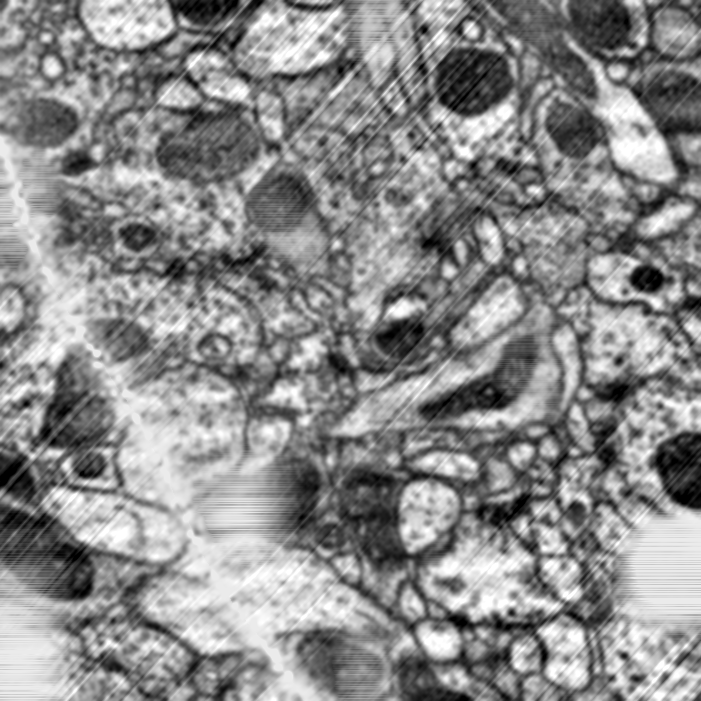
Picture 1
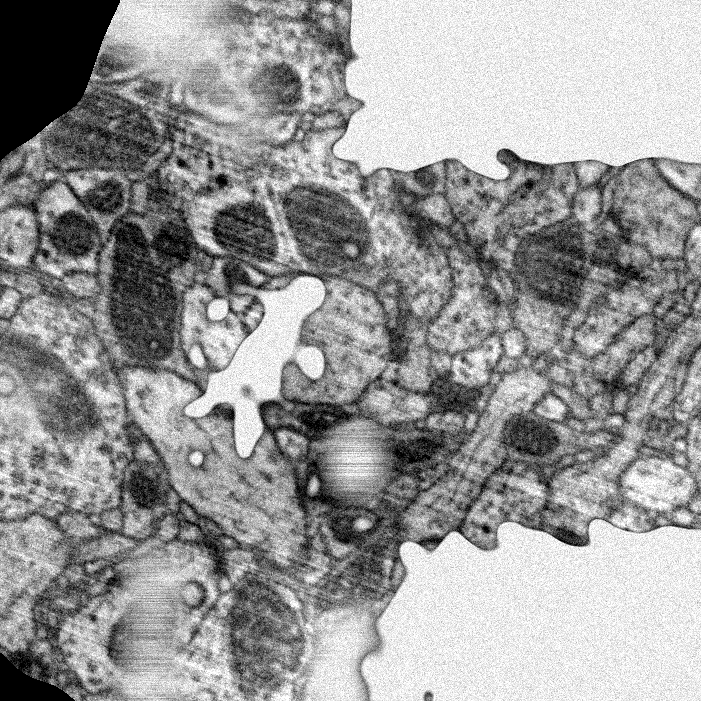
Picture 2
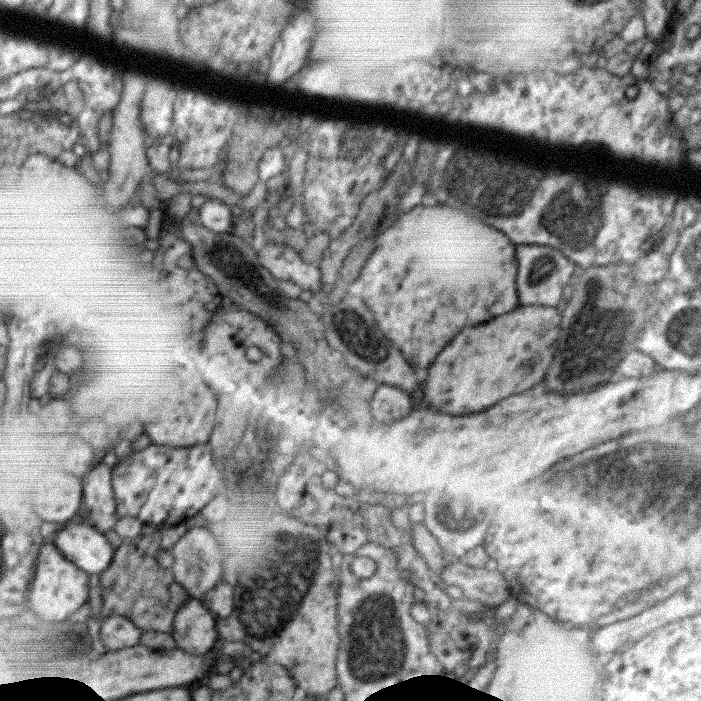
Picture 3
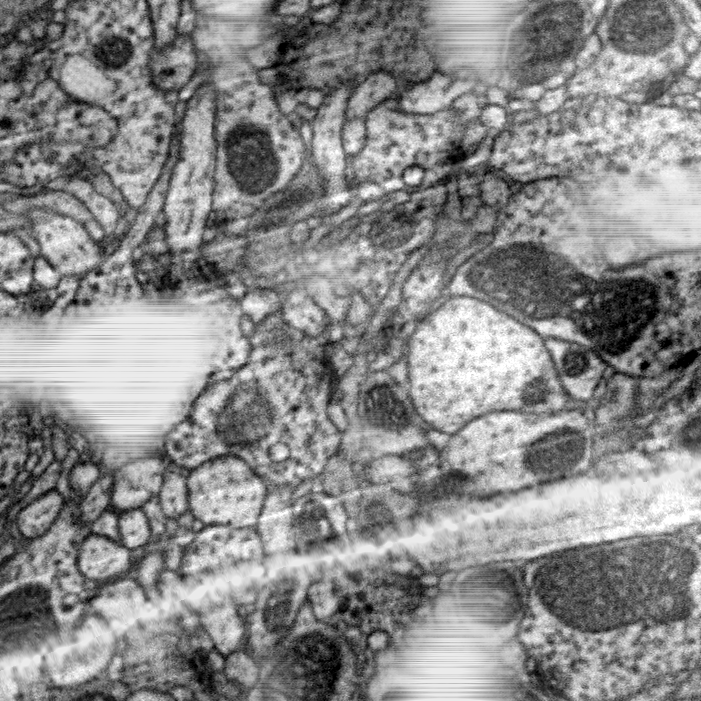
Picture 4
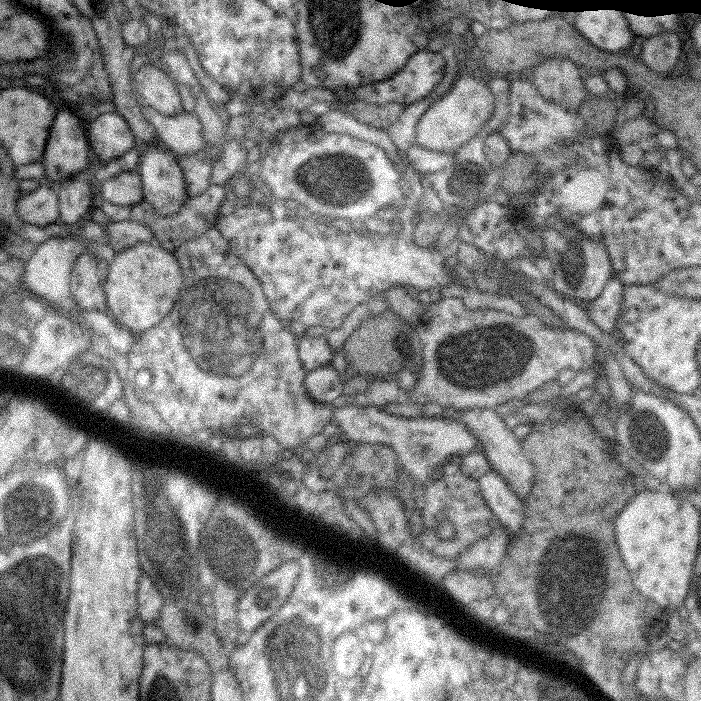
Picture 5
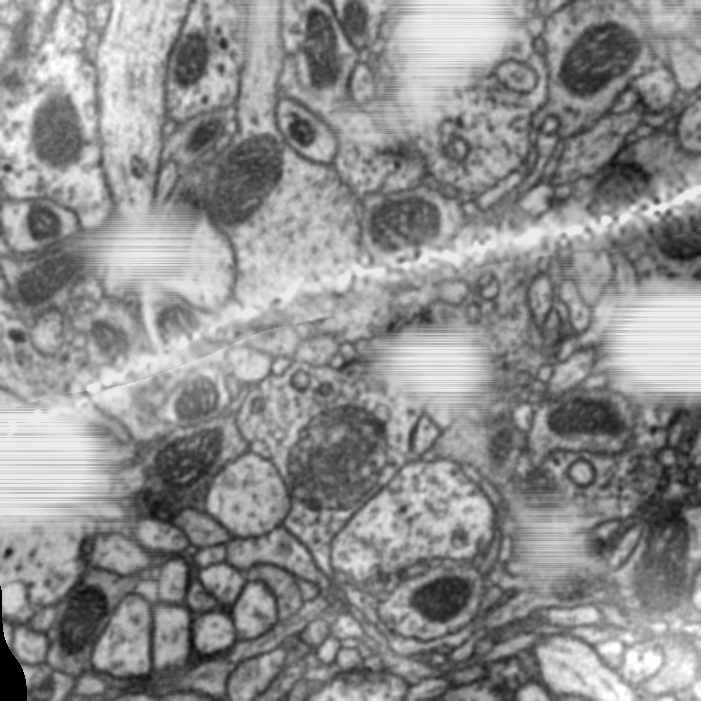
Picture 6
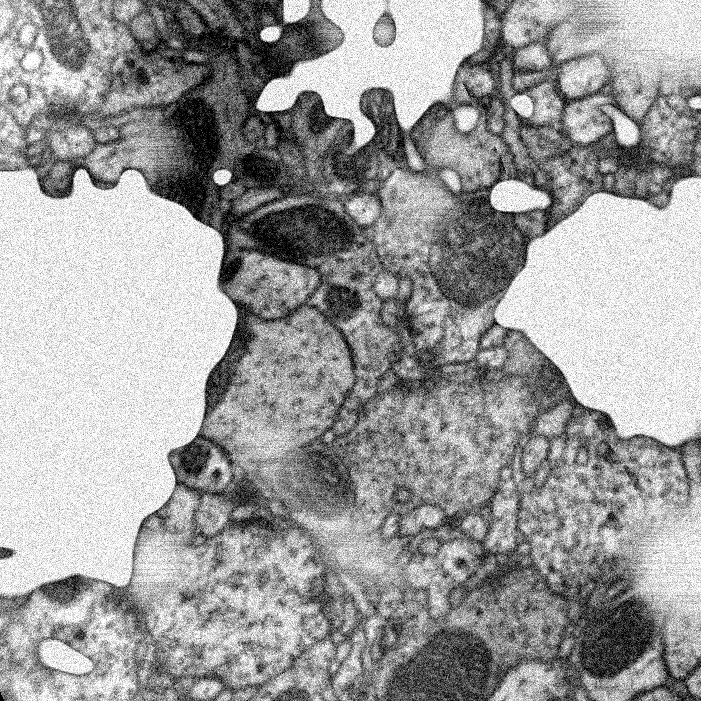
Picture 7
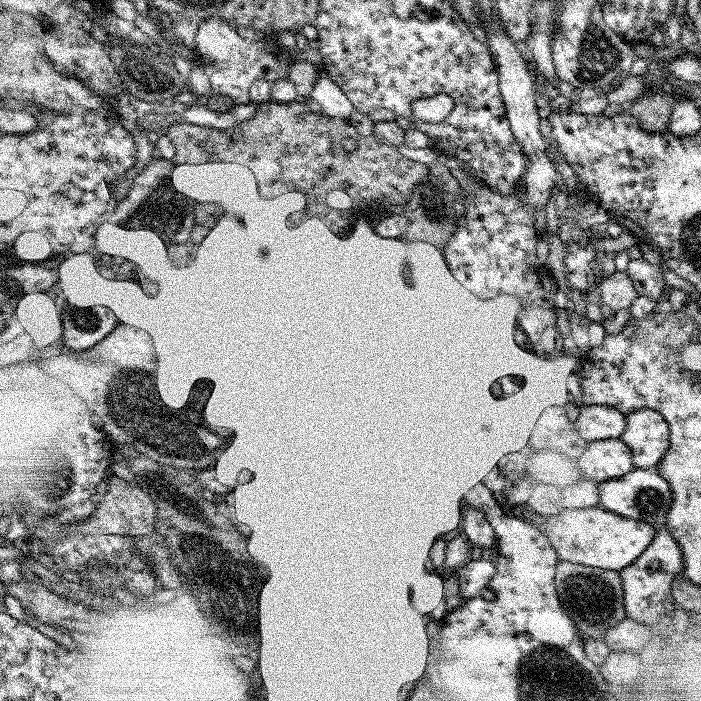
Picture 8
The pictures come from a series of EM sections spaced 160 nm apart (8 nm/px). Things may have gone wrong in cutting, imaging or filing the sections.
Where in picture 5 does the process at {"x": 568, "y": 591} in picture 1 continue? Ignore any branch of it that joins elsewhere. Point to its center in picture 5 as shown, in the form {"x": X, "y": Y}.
{"x": 110, "y": 135}

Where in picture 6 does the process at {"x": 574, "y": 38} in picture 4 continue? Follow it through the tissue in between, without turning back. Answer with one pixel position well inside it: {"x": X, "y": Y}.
{"x": 582, "y": 155}

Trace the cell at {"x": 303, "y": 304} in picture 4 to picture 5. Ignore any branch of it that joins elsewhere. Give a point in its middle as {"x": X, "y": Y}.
{"x": 321, "y": 382}

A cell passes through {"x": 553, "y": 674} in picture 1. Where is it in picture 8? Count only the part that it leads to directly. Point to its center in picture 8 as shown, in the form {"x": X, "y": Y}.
{"x": 593, "y": 537}

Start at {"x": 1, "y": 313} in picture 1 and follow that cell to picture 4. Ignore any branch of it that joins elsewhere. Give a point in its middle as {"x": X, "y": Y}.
{"x": 621, "y": 250}

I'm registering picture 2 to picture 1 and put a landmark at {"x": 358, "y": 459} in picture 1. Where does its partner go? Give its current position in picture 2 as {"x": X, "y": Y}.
{"x": 423, "y": 487}

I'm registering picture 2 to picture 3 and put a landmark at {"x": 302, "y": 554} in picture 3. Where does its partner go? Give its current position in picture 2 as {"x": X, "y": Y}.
{"x": 249, "y": 617}

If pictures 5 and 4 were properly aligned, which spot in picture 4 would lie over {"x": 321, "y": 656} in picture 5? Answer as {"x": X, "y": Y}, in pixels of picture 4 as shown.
{"x": 627, "y": 286}

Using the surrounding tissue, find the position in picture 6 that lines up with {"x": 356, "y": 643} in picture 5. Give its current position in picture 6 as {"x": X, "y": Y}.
{"x": 382, "y": 98}

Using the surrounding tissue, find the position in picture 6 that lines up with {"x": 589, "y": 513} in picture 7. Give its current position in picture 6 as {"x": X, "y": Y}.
{"x": 625, "y": 423}

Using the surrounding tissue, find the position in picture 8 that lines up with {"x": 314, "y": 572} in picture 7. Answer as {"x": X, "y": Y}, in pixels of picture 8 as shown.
{"x": 123, "y": 127}

